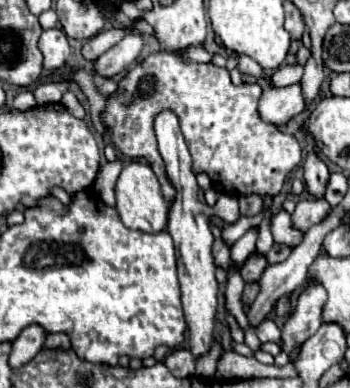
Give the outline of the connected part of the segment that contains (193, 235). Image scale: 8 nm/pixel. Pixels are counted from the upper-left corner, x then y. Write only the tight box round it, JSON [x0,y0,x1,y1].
[154,110,218,358]

